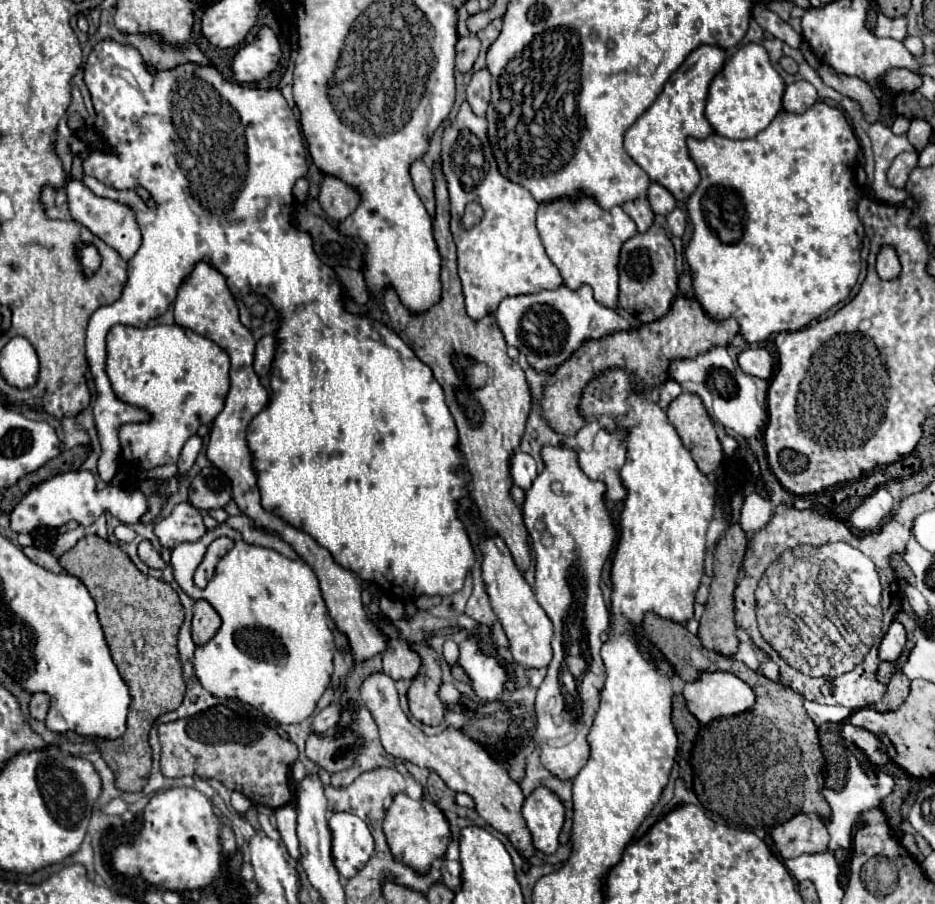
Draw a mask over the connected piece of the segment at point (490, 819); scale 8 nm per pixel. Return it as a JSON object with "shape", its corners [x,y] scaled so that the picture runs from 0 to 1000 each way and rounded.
{"shape":[[[400,743],[394,750],[389,750],[389,754],[385,759],[385,772],[391,779],[391,783],[396,785],[400,799],[404,801],[406,819],[409,819],[409,825],[415,834],[430,838],[430,841],[436,841],[445,847],[451,847],[451,850],[456,847],[456,850],[464,852],[477,865],[477,869],[481,874],[503,878],[509,887],[509,898],[528,918],[543,925],[548,936],[552,936],[552,940],[560,949],[567,949],[573,942],[573,938],[569,936],[569,923],[565,923],[565,914],[563,914],[558,898],[556,898],[558,887],[560,887],[560,878],[556,874],[556,867],[550,865],[543,858],[541,850],[530,845],[530,841],[520,830],[516,830],[505,816],[501,816],[492,805],[486,805],[486,803],[479,803],[468,814],[456,814],[428,785],[421,752],[409,743]]]}

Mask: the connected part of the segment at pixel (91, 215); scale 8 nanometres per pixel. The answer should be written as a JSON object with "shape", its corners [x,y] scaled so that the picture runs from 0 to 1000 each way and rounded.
{"shape":[[[75,199],[71,204],[68,212],[71,212],[71,219],[73,219],[73,232],[75,232],[75,239],[77,239],[79,246],[83,246],[83,248],[92,250],[96,257],[101,257],[107,265],[111,265],[116,272],[120,272],[133,288],[139,288],[148,279],[148,274],[152,270],[152,263],[150,263],[150,254],[148,254],[143,235],[135,226],[101,217],[83,199]]]}

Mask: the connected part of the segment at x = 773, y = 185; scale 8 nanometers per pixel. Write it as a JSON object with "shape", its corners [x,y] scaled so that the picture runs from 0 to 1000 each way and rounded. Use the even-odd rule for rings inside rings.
{"shape":[[[873,113],[871,117],[860,122],[858,126],[834,122],[830,126],[830,131],[824,135],[824,139],[817,142],[806,153],[781,155],[781,153],[774,153],[770,148],[759,148],[753,155],[736,153],[734,159],[736,159],[740,177],[744,179],[744,184],[749,188],[751,199],[749,199],[747,208],[736,219],[736,239],[742,248],[742,257],[740,257],[740,263],[738,263],[732,281],[734,281],[734,288],[738,292],[744,332],[751,336],[751,341],[761,352],[766,352],[766,354],[787,352],[789,358],[791,358],[791,367],[796,369],[798,378],[815,378],[824,369],[860,363],[866,354],[875,352],[877,347],[881,347],[883,343],[888,343],[890,338],[901,334],[911,323],[911,319],[918,310],[918,303],[920,303],[920,268],[922,268],[922,261],[924,261],[924,250],[922,250],[922,246],[916,237],[916,226],[918,226],[920,215],[918,215],[918,208],[913,204],[913,188],[911,188],[920,162],[918,162],[918,155],[916,155],[911,142],[909,142],[909,137],[905,135],[903,126],[896,119],[890,119],[881,113]],[[770,215],[774,215],[781,221],[785,232],[779,235],[774,228],[770,228],[770,226],[766,228],[766,219],[772,219]]]}

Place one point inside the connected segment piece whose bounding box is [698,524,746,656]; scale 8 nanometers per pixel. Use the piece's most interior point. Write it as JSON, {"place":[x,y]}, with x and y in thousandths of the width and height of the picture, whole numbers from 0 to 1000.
{"place":[767,698]}

